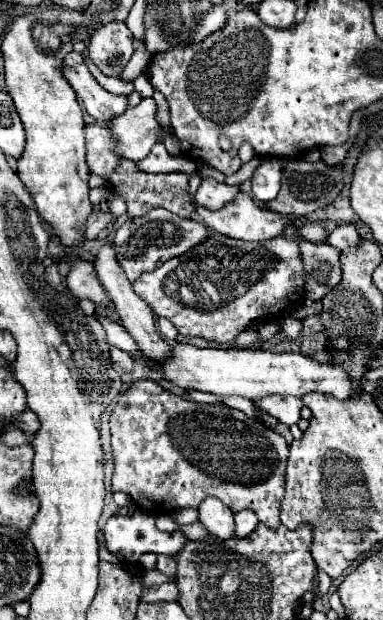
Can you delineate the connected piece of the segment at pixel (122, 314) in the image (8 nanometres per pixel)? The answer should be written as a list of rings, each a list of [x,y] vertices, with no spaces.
[[[110,244],[104,246],[104,248],[100,250],[100,254],[96,256],[96,272],[98,272],[98,278],[100,278],[102,286],[104,286],[106,292],[108,292],[108,296],[110,296],[114,308],[116,308],[118,320],[120,320],[120,322],[124,324],[124,328],[132,334],[132,338],[136,340],[136,344],[140,346],[140,350],[142,350],[148,358],[152,358],[152,360],[156,360],[156,362],[160,362],[162,358],[166,358],[166,356],[170,354],[170,346],[156,334],[156,328],[154,328],[154,312],[150,310],[150,306],[146,306],[146,302],[142,302],[142,298],[138,298],[138,296],[134,294],[132,284],[130,284],[130,280],[126,278],[124,270],[118,266],[116,252],[112,250]]]

